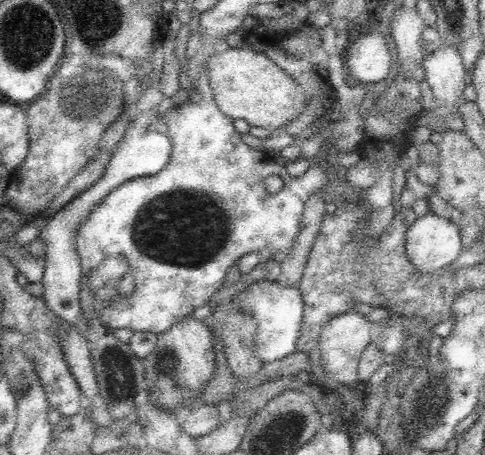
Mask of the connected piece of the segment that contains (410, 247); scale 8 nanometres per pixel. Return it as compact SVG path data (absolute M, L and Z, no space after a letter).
M428 211L406 231L405 247L414 267L427 273L452 265L463 246L458 224Z

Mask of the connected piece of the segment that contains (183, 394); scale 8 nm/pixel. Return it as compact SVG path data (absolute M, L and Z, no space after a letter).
M191 314L158 336L156 348L143 360L146 388L156 408L170 413L176 413L180 408L192 408L212 380L216 368L214 345L211 328Z

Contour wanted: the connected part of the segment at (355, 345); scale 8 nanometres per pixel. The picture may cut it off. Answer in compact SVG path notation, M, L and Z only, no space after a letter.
M350 312L330 319L322 327L317 347L320 349L321 368L325 378L356 388L356 384L359 382L358 364L362 353L371 342L370 323L361 314Z

